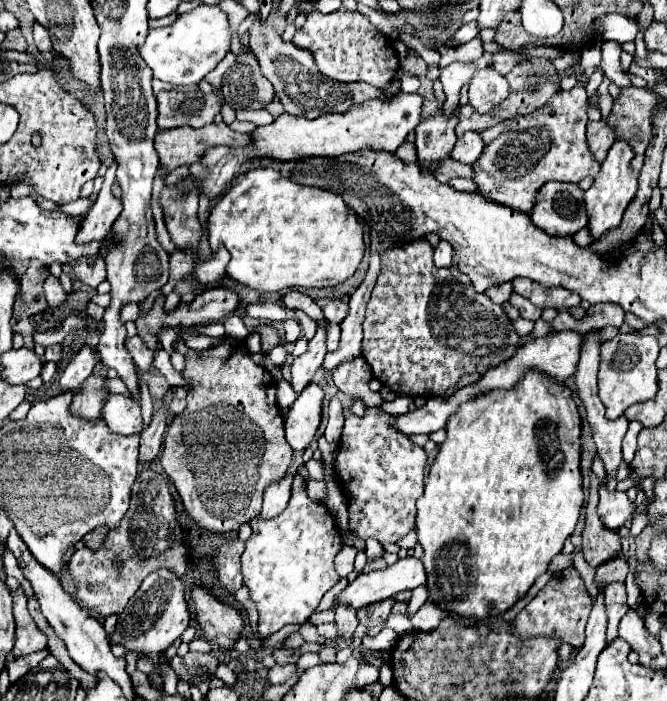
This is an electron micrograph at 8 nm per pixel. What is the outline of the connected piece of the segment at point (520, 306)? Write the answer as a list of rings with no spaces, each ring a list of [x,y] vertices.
[[[512,293],[510,295],[510,299],[508,299],[508,303],[512,305],[512,307],[516,307],[518,311],[520,311],[520,315],[524,317],[524,319],[530,319],[530,321],[536,321],[540,315],[542,315],[542,311],[536,307],[536,305],[532,305],[528,299],[524,299],[524,297],[520,297],[520,295],[516,295],[516,293]]]

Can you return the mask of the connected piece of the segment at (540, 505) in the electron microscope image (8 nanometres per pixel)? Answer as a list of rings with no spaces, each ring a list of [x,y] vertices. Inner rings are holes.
[[[528,373],[516,389],[510,391],[492,391],[486,395],[476,397],[470,403],[464,403],[450,419],[446,425],[448,437],[440,445],[440,451],[436,455],[436,461],[430,467],[430,475],[426,479],[424,495],[418,499],[418,515],[416,515],[416,533],[418,533],[418,543],[424,549],[424,569],[426,569],[426,589],[428,589],[428,599],[438,605],[444,611],[454,611],[462,619],[474,619],[474,621],[484,621],[484,619],[494,619],[504,615],[508,609],[512,609],[520,599],[526,597],[530,587],[534,585],[536,577],[548,571],[550,561],[562,551],[564,541],[572,535],[578,517],[580,517],[580,507],[584,501],[582,493],[582,477],[580,477],[580,415],[576,409],[576,403],[572,401],[572,391],[558,381],[548,381],[548,377],[540,377],[540,373]]]

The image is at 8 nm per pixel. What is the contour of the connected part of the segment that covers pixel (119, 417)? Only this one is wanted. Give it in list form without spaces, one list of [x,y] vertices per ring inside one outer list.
[[[110,393],[102,405],[102,417],[112,433],[132,435],[142,431],[140,403],[132,397]]]

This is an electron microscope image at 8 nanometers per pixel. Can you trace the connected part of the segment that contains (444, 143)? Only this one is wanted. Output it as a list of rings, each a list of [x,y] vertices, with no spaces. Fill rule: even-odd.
[[[436,113],[434,117],[422,121],[416,127],[418,163],[424,175],[436,175],[440,163],[450,157],[450,151],[454,149],[456,143],[454,135],[456,123],[458,123],[458,113],[454,113],[450,119],[444,117],[442,113]]]

